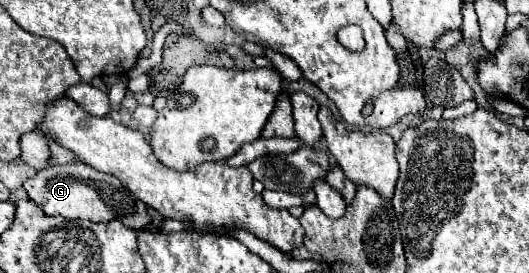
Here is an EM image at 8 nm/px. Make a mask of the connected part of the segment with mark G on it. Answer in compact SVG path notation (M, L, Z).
M83 161L51 165L39 171L25 181L25 191L29 199L41 205L47 215L61 215L65 219L89 219L95 223L121 219L129 229L141 229L151 223L145 203L133 197L133 193L125 189L117 177L101 173Z

